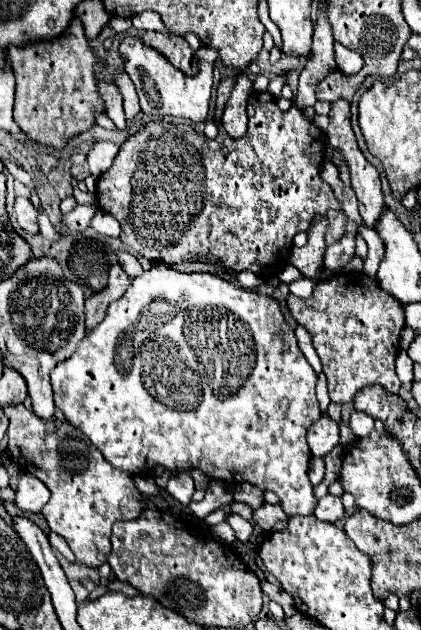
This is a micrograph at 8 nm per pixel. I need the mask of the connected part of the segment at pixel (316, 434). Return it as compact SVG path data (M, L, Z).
M323 414L321 420L317 420L309 428L307 444L313 456L329 454L339 444L339 424L333 418L329 418L329 414Z

